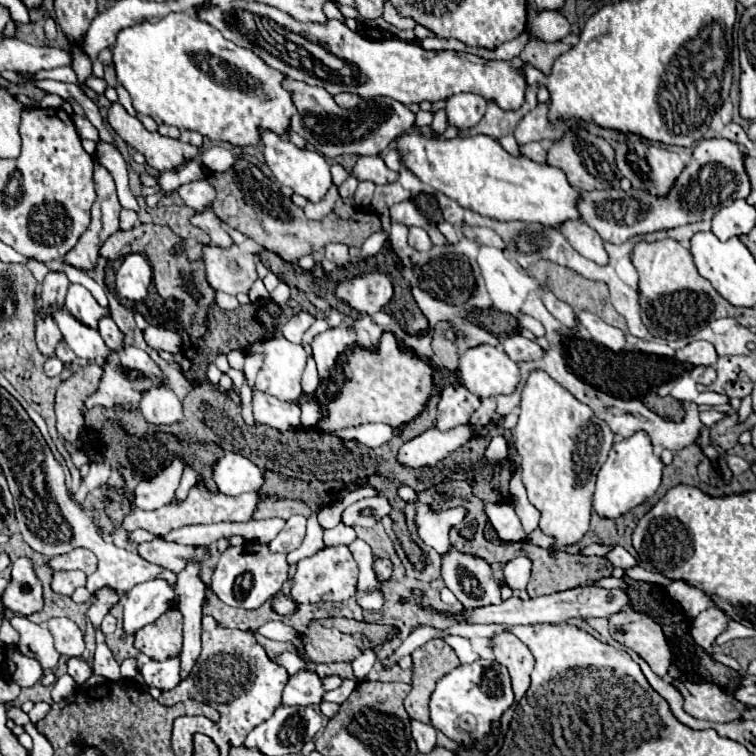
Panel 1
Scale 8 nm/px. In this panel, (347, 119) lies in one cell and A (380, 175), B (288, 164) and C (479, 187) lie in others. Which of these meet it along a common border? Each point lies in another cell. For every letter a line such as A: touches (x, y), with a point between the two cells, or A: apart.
A: touches (368, 154)
B: touches (321, 153)
C: touches (404, 132)

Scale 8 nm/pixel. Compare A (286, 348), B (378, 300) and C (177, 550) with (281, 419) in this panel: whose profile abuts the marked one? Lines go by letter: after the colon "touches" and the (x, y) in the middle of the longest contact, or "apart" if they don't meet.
A: touches (271, 394)
B: apart
C: apart

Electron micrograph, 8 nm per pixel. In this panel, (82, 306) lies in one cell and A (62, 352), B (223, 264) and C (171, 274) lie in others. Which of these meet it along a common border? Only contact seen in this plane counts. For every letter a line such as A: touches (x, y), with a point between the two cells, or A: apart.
A: apart
B: apart
C: apart

